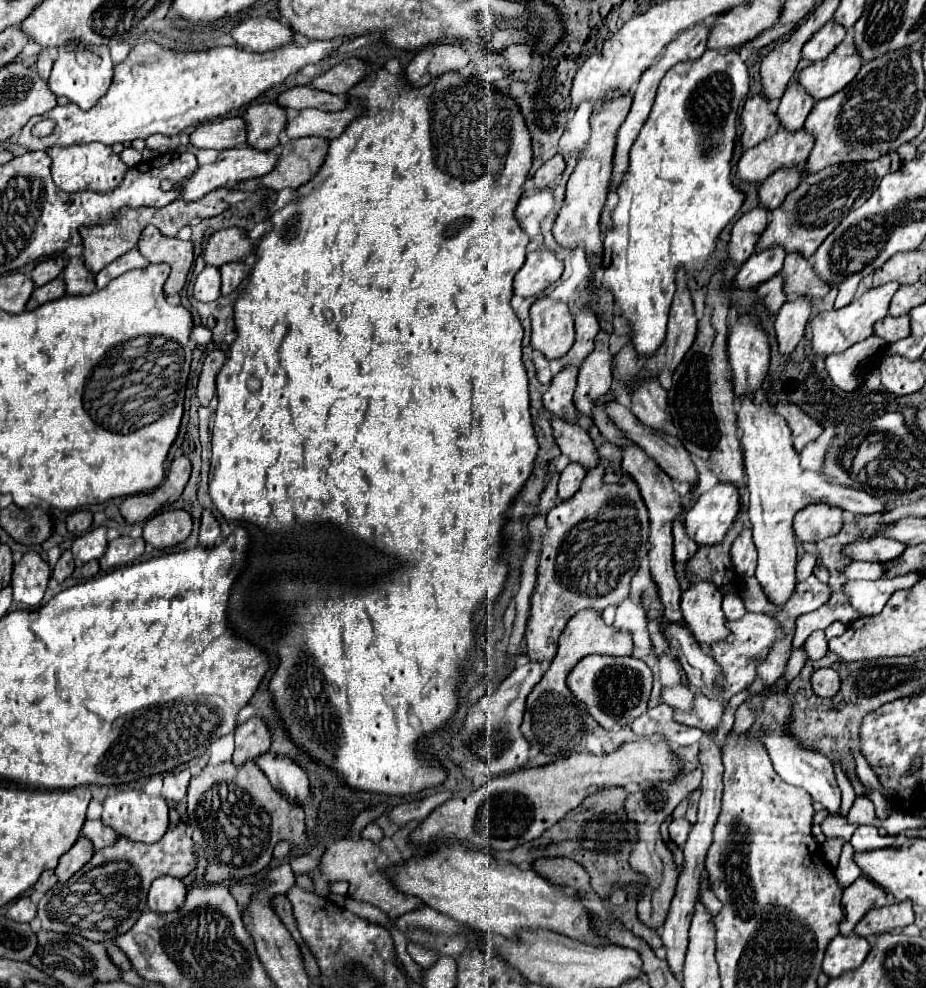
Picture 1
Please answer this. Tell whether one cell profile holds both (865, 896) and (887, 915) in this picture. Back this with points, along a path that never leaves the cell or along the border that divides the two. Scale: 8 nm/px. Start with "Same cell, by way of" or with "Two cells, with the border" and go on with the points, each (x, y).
Two cells, with the border (853, 933), (855, 927), (858, 925), (858, 922), (870, 910), (873, 910), (874, 908), (882, 908), (882, 906), (887, 906), (895, 903)

